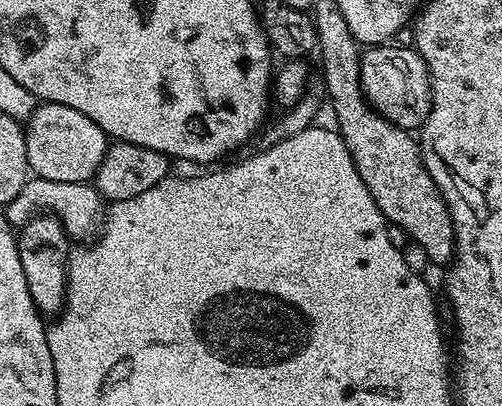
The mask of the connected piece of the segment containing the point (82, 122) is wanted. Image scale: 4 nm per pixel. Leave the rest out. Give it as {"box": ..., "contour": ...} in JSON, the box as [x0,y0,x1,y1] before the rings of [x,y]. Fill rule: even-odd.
{"box":[25,103,109,184],"contour":[[[40,103],[35,113],[25,122],[25,146],[27,147],[27,167],[32,177],[49,182],[77,182],[85,184],[94,181],[97,166],[101,166],[101,158],[105,158],[109,137],[93,122],[93,118],[85,118],[81,110],[73,110],[73,106]]]}

